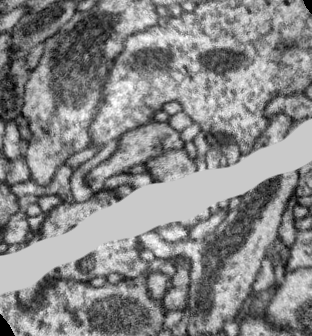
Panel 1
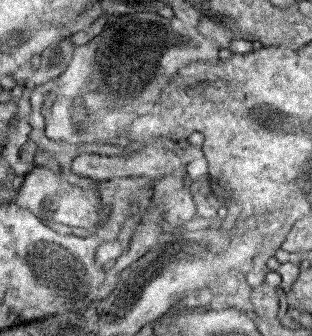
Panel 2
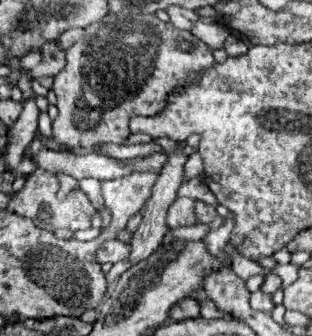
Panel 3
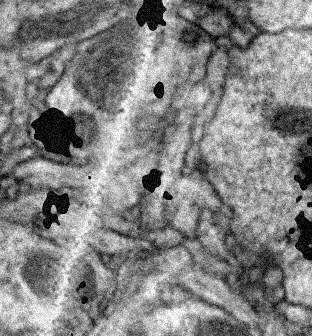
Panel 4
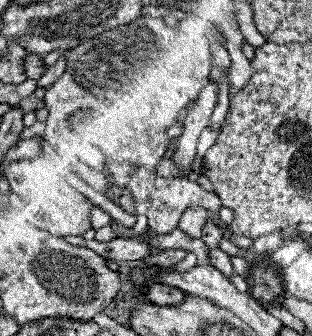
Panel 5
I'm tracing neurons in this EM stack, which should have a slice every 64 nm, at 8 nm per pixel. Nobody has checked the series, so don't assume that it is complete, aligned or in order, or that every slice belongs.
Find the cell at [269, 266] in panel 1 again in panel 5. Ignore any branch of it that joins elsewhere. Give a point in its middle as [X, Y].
[166, 295]

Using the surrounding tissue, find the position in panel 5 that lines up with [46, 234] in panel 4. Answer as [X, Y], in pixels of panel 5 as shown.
[52, 226]

